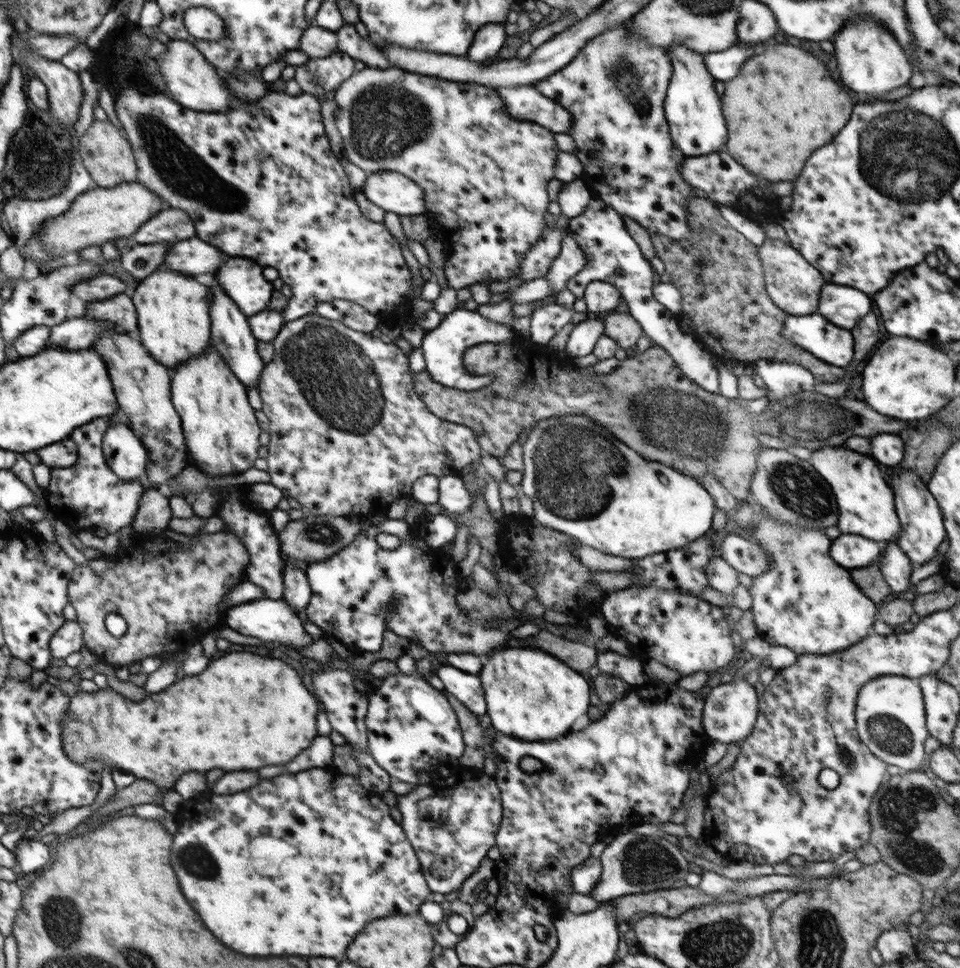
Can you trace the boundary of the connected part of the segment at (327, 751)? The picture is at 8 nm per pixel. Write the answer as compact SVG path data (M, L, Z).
M316 736L306 752L300 752L296 760L286 764L288 772L301 772L312 768L331 768L335 745L326 736Z

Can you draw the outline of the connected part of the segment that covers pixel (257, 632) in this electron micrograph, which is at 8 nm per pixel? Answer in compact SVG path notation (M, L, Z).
M264 597L264 599L237 604L227 610L226 624L230 628L234 628L236 632L246 634L246 636L256 636L256 638L262 638L262 640L284 644L295 650L307 646L314 640L304 630L304 622L298 618L294 608L290 608L283 599L272 600Z

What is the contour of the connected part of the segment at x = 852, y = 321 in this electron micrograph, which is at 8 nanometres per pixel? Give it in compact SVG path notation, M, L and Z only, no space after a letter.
M825 283L817 313L830 320L831 324L836 324L838 328L852 330L871 312L871 307L872 300L864 292L850 286Z

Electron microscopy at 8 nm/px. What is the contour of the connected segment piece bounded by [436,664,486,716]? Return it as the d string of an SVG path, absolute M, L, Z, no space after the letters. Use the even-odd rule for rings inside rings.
M443 664L438 667L437 676L444 683L445 689L454 695L472 714L482 716L486 714L484 692L478 676L466 674L453 666Z

